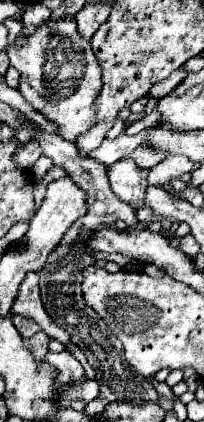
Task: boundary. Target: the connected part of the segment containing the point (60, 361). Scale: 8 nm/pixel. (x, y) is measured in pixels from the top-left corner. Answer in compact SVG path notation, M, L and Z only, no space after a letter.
M68 351L46 353L44 363L48 363L50 367L56 369L58 383L76 383L76 381L80 381L84 377L82 365Z

